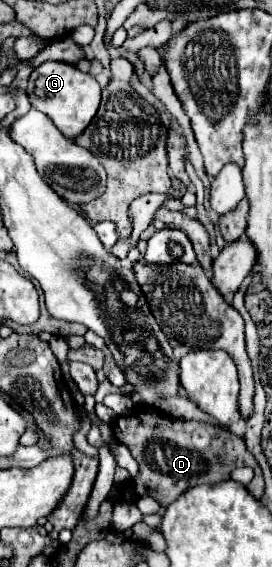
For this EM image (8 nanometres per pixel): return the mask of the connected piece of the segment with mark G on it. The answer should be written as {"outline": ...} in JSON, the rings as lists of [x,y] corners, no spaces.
{"outline":[[[48,61],[32,71],[26,91],[32,107],[46,113],[54,121],[54,125],[62,131],[64,137],[74,139],[80,135],[80,131],[88,127],[92,117],[96,115],[102,89],[92,75],[78,71],[76,65],[64,61]]]}

